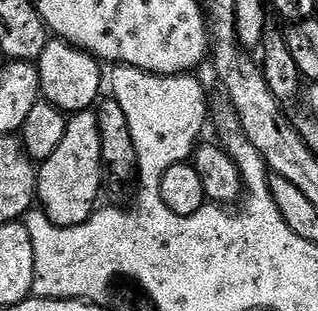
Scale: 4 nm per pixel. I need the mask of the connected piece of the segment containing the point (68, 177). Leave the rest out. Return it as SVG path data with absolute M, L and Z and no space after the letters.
M87 110L72 114L65 129L65 136L53 155L38 168L38 199L40 208L55 226L83 225L94 213L102 192L101 135L97 126L98 114Z

